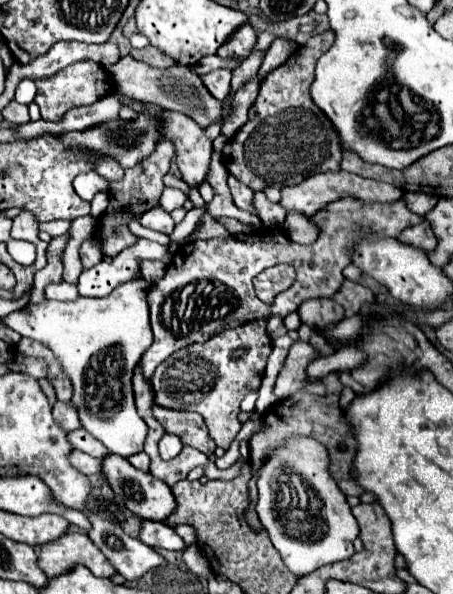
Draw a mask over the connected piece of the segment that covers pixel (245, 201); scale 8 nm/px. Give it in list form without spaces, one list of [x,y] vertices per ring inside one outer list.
[[[232,174],[228,175],[228,187],[232,194],[232,198],[234,203],[238,208],[248,211],[252,214],[258,214],[254,208],[252,208],[252,198],[254,192],[252,190],[248,190],[244,184],[240,184]]]

